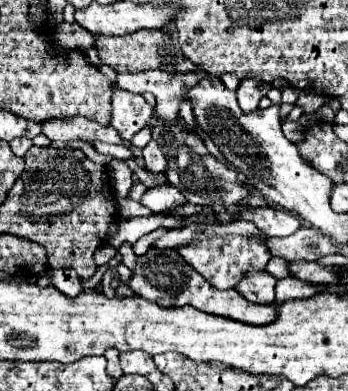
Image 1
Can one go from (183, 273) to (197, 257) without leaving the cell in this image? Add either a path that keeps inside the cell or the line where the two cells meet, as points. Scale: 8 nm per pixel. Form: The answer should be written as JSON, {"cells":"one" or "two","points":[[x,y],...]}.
{"cells":"two","points":[[177,249],[183,260],[199,272],[217,290],[228,290],[229,288],[236,287]]}

